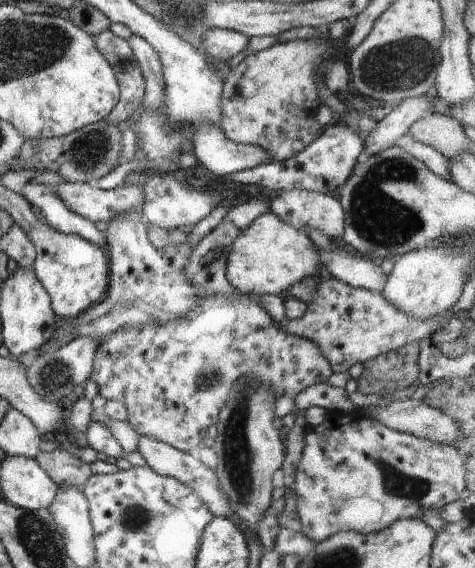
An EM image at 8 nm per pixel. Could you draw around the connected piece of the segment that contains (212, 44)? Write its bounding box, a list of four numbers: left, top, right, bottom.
[203,28,249,61]

